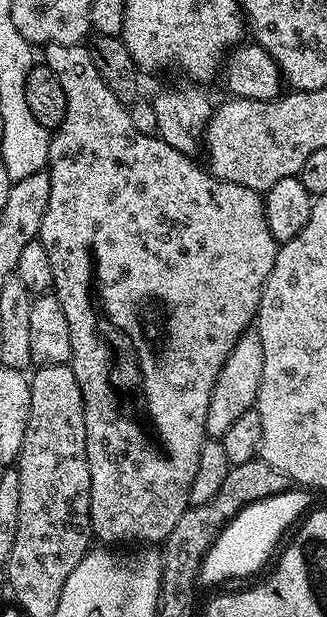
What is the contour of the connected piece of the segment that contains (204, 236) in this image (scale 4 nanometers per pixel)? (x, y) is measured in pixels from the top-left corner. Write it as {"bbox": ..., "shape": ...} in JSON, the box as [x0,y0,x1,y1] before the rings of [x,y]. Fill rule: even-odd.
{"bbox":[38,43,277,545],"shape":[[[48,43],[42,48],[42,62],[49,68],[53,69],[53,73],[57,73],[57,81],[61,81],[61,89],[65,89],[65,121],[61,121],[59,127],[54,128],[51,136],[51,144],[49,145],[49,157],[47,158],[47,166],[45,168],[49,177],[49,205],[45,209],[45,217],[41,221],[41,229],[39,230],[38,242],[45,245],[45,253],[49,253],[49,265],[53,265],[53,293],[61,301],[61,309],[65,309],[65,318],[69,320],[69,337],[73,341],[73,349],[71,350],[71,361],[69,366],[75,371],[77,377],[77,385],[81,385],[81,397],[83,398],[83,408],[85,409],[85,437],[87,438],[87,456],[89,457],[89,473],[91,474],[91,529],[96,540],[104,539],[104,544],[119,545],[115,543],[131,543],[127,545],[159,545],[169,537],[169,533],[173,533],[173,525],[177,525],[177,521],[181,521],[181,517],[191,506],[189,501],[189,485],[193,485],[193,477],[197,474],[197,461],[201,461],[201,449],[205,440],[208,438],[205,429],[205,421],[202,419],[205,410],[204,397],[211,394],[211,386],[217,381],[217,373],[221,373],[221,365],[225,365],[225,361],[229,357],[229,353],[233,349],[233,345],[237,345],[237,341],[241,337],[241,333],[248,330],[256,322],[259,314],[259,302],[261,301],[261,293],[263,292],[263,282],[269,277],[269,273],[273,273],[273,261],[277,244],[273,233],[269,233],[269,221],[265,215],[265,205],[263,204],[263,195],[253,189],[245,189],[245,185],[233,185],[229,181],[219,179],[216,175],[212,175],[206,166],[194,163],[195,159],[190,155],[185,155],[177,149],[173,149],[172,145],[167,145],[159,135],[146,135],[140,133],[133,126],[130,110],[117,97],[113,97],[113,93],[109,89],[109,85],[105,85],[105,81],[100,77],[97,65],[93,65],[93,57],[90,50],[86,46],[74,43],[73,45],[57,45],[56,43]],[[170,367],[179,367],[179,376],[170,375],[167,370]],[[175,391],[175,399],[179,404],[171,403],[171,394]]]}

